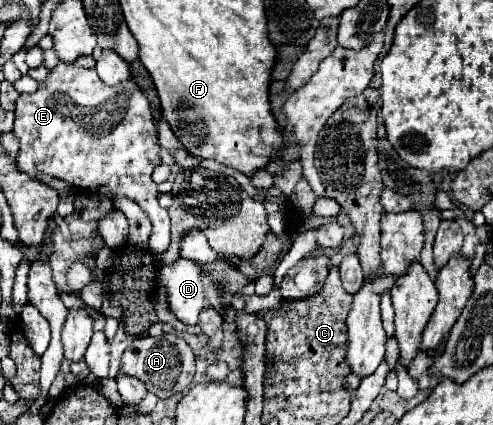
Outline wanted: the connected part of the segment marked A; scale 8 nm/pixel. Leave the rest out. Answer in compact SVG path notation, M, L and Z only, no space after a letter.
M164 333L160 337L138 337L124 351L120 361L120 373L140 379L150 393L154 393L160 399L166 399L178 391L184 391L192 383L194 353L190 345L174 333Z

